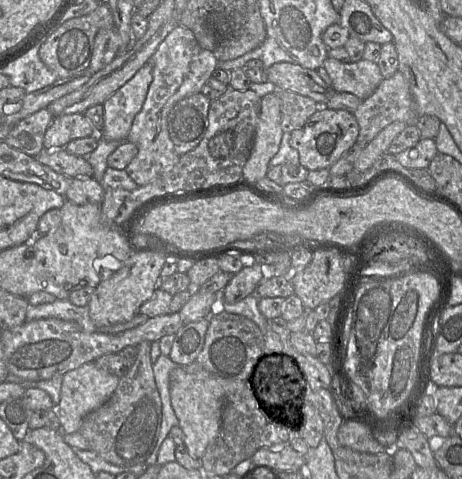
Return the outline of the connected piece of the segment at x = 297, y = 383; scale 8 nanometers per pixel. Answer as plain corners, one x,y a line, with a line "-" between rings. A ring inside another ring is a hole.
268,356
260,362
255,374
254,385
258,395
277,408
296,409
293,420
297,420
300,410
294,403
303,387
298,368
285,357

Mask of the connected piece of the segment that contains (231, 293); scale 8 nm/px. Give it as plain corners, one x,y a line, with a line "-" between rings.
255,263
253,266
243,267
238,273
231,276
228,284
220,293
220,300
233,304
245,297
255,294
258,285
263,280
262,266

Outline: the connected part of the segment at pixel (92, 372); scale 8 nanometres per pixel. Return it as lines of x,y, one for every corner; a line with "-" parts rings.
94,362
85,363
65,373
61,387
61,399
57,407
57,416
62,426
62,432
65,434
78,432
83,418
110,398
119,381
119,377
98,368

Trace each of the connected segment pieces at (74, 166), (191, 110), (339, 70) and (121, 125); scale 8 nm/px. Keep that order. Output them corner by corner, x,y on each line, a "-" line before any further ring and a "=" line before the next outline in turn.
66,149
43,150
35,158
59,174
75,177
93,177
93,168
86,157
77,156
=
201,92
180,100
167,118
169,137
175,152
182,156
203,139
208,127
211,100
=
327,57
323,68
329,74
335,92
348,92
361,100
371,96
384,79
378,65
364,59
342,63
=
146,63
104,103
104,125
99,138
127,141
135,116
141,111
153,80
152,66

